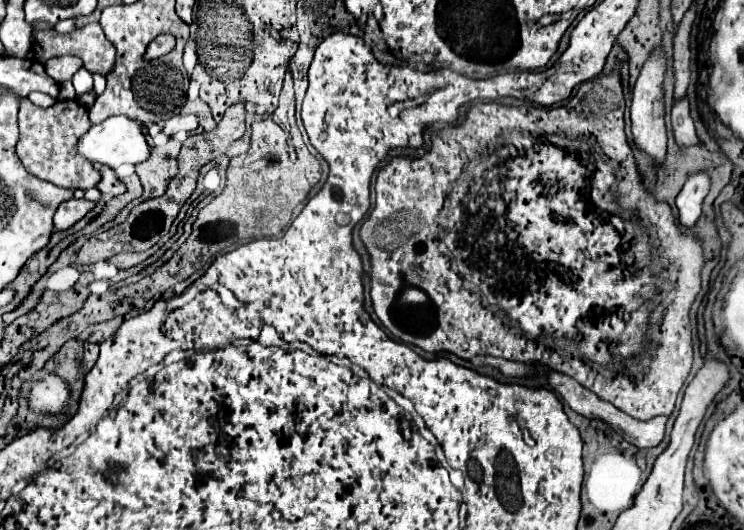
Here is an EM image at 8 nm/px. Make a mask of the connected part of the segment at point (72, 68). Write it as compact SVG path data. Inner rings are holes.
M72 55L61 56L58 57L58 59L50 59L50 61L46 63L46 71L48 71L58 83L68 81L80 67L82 67L82 61Z

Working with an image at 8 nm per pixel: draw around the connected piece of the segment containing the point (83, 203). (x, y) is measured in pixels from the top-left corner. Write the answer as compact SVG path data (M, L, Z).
M70 199L64 205L60 205L54 213L54 227L56 231L64 231L68 227L72 227L78 219L82 219L94 203L86 201L86 199Z

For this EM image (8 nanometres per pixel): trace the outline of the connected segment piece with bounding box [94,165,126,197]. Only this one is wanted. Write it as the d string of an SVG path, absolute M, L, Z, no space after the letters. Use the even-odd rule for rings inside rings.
M94 165L94 167L96 167L96 171L102 175L100 183L96 185L96 189L102 193L102 197L124 193L124 189L126 189L126 187L116 179L116 175L114 175L114 171L112 171L112 169L108 169L108 167L104 167L104 165Z

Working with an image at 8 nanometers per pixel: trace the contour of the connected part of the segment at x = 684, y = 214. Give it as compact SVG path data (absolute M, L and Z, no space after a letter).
M696 173L688 177L684 183L682 191L676 197L676 207L678 207L678 219L684 229L692 229L700 215L702 215L702 201L708 195L710 189L710 179L706 173Z

